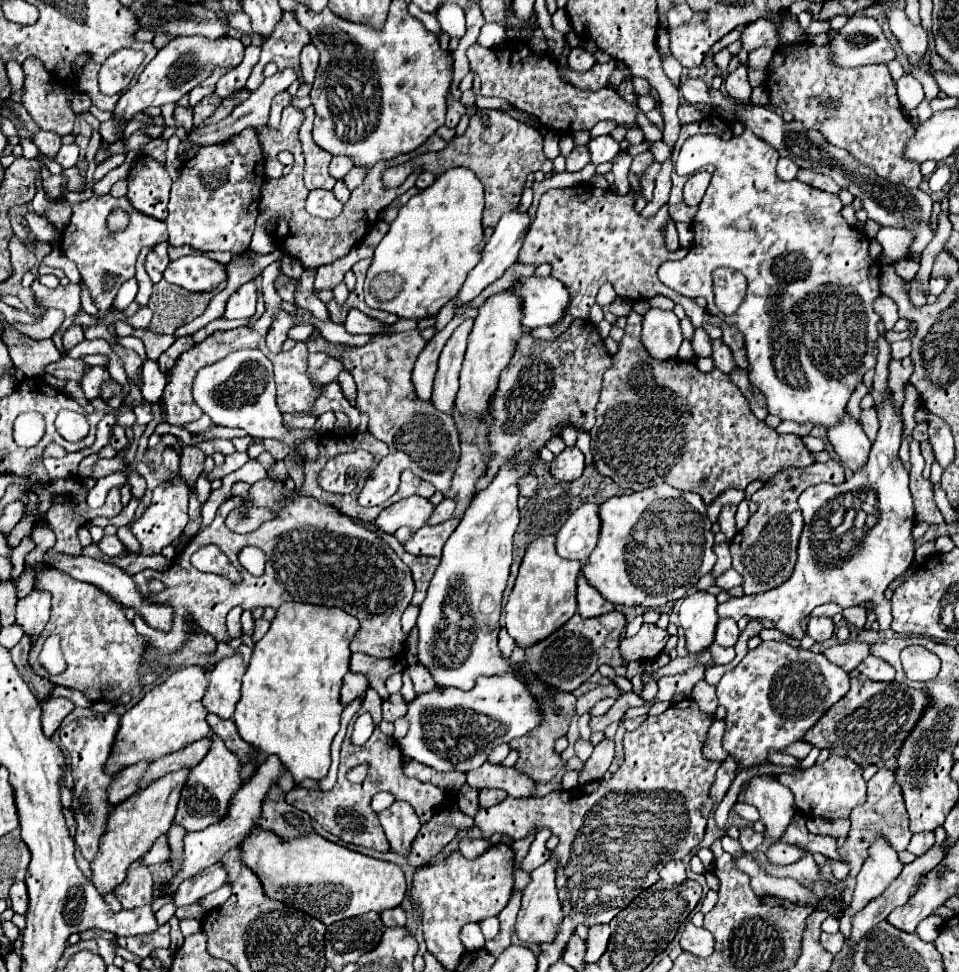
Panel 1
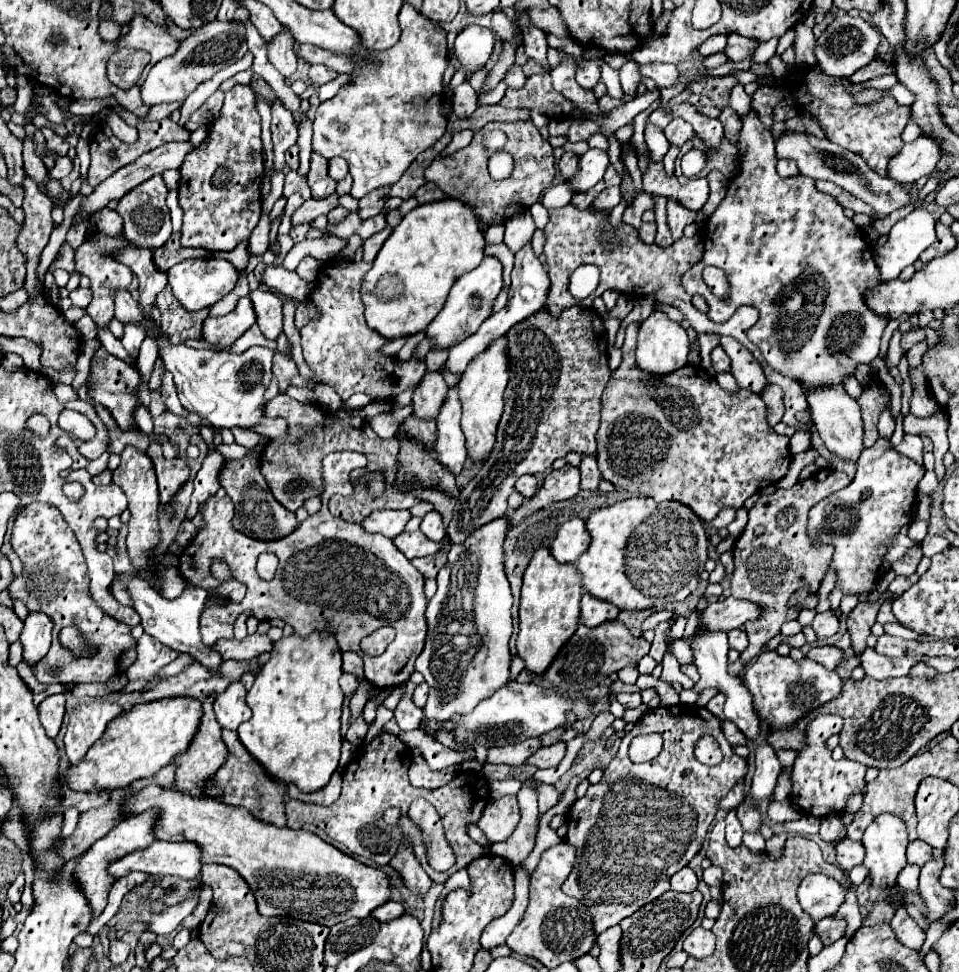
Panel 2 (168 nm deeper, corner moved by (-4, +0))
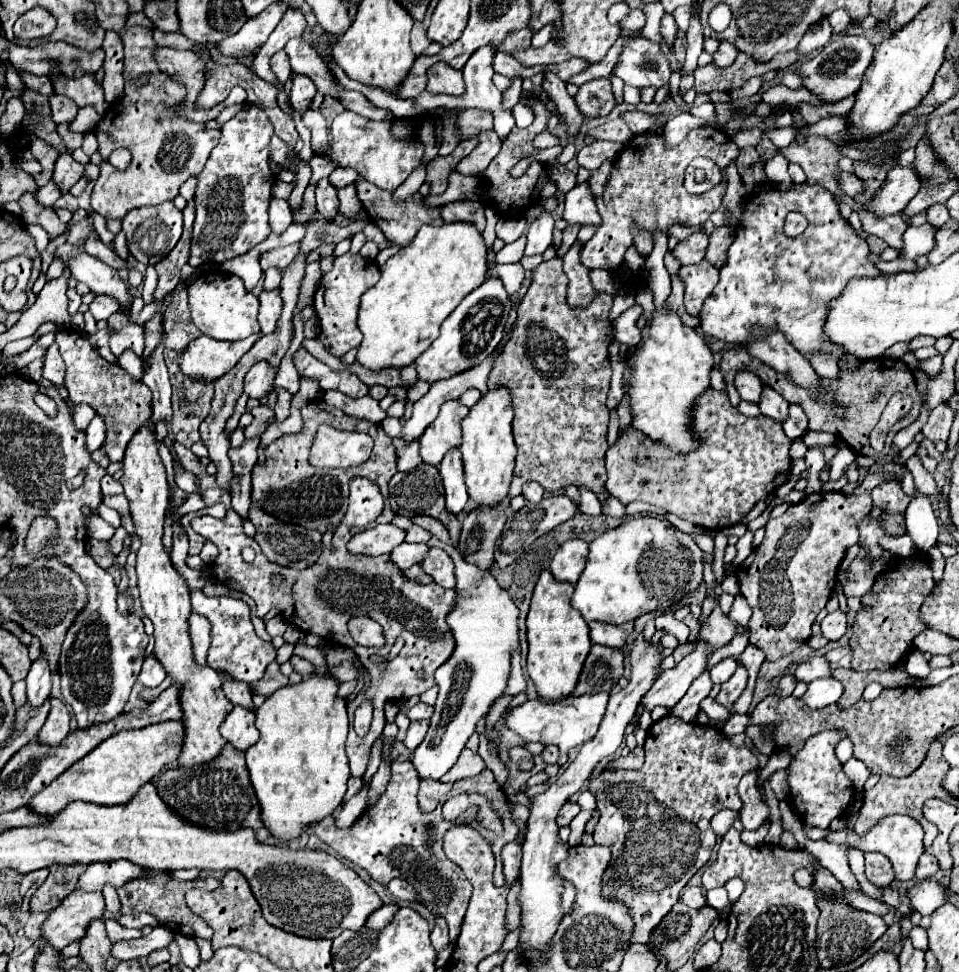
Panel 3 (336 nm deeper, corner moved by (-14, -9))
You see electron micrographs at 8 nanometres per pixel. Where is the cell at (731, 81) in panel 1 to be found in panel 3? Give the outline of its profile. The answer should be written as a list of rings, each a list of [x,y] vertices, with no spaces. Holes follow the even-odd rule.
[[[800,184],[790,192],[768,190],[746,200],[746,212],[728,250],[728,262],[720,268],[720,282],[698,314],[700,328],[724,342],[746,344],[750,328],[768,331],[776,324],[806,358],[820,350],[842,356],[842,350],[826,344],[826,302],[838,296],[850,278],[876,274],[880,272],[868,260],[866,240],[846,224],[826,188]],[[788,212],[800,212],[808,220],[808,228],[798,238],[788,238],[782,230]]]

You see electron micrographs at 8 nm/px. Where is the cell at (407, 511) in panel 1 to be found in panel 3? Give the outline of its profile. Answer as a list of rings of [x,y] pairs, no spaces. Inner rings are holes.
[[[376,524],[364,532],[358,532],[348,542],[348,552],[358,556],[380,556],[390,554],[396,546],[404,542],[406,532],[392,524]]]

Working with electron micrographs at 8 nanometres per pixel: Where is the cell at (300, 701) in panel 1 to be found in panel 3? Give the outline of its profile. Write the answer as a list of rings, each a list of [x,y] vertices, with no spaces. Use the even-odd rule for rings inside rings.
[[[312,676],[296,686],[286,686],[286,688],[280,688],[278,692],[274,692],[274,696],[270,696],[256,712],[256,728],[260,730],[260,740],[246,752],[246,768],[250,772],[250,782],[254,786],[254,792],[256,792],[256,798],[258,798],[258,804],[262,808],[262,814],[260,814],[260,820],[262,824],[270,830],[270,834],[278,840],[294,840],[302,834],[304,828],[324,820],[326,816],[332,816],[344,802],[344,794],[346,794],[346,782],[350,778],[350,768],[348,768],[348,756],[344,752],[344,744],[346,744],[346,734],[348,734],[348,716],[346,716],[346,702],[342,698],[336,696],[338,692],[338,682],[336,680],[330,680],[330,676]]]

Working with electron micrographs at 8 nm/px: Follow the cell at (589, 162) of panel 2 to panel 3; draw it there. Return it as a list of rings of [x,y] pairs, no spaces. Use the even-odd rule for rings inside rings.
[[[586,182],[580,184],[580,186],[574,186],[566,194],[564,204],[566,204],[566,208],[564,208],[562,218],[568,222],[568,226],[576,226],[576,224],[580,224],[580,226],[600,226],[602,224],[602,218],[596,210],[592,192],[590,192]]]

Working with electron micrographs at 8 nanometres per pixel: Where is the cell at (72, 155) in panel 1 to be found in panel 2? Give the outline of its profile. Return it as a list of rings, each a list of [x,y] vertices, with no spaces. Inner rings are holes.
[[[64,155],[56,159],[54,169],[50,169],[48,173],[50,173],[50,179],[64,179],[72,169],[74,169],[74,161],[68,155]]]

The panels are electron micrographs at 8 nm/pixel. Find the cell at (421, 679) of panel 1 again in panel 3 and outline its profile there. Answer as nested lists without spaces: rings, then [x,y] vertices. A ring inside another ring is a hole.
[[[418,702],[418,704],[414,704],[414,706],[406,712],[406,716],[408,716],[410,720],[430,718],[430,716],[432,716],[432,706],[428,706],[428,704],[424,704],[424,702]]]

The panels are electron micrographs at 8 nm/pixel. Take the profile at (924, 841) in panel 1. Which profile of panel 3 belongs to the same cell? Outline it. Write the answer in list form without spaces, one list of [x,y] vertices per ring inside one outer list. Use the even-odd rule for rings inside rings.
[[[924,854],[918,862],[916,878],[926,880],[926,878],[932,878],[936,872],[938,872],[938,860],[934,860],[934,856],[930,856],[930,854]]]

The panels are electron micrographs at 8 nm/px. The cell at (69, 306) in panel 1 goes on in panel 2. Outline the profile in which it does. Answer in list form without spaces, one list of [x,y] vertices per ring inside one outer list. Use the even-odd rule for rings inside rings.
[[[78,287],[78,289],[74,289],[74,291],[70,293],[70,301],[72,301],[74,307],[82,307],[82,309],[86,309],[88,303],[90,303],[90,299],[92,299],[92,291],[90,291],[90,289],[82,289],[82,287]]]

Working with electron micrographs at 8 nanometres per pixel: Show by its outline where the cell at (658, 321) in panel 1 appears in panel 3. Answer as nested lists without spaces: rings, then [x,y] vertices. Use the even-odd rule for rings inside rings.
[[[660,232],[654,234],[654,250],[646,258],[646,286],[654,294],[654,314],[648,326],[648,334],[642,342],[634,348],[634,352],[626,358],[624,376],[622,376],[622,390],[630,398],[630,414],[632,414],[632,428],[646,434],[652,442],[666,446],[672,454],[690,454],[702,446],[702,438],[694,432],[694,408],[698,398],[710,388],[710,372],[714,368],[714,356],[706,338],[696,334],[694,328],[682,324],[680,316],[674,310],[664,308],[666,296],[670,296],[670,276],[664,266],[664,254],[668,252],[668,238]]]

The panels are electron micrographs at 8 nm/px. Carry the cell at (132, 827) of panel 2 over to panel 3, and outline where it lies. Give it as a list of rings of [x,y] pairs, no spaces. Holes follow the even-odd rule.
[[[74,890],[62,904],[50,912],[42,922],[42,938],[56,950],[80,940],[90,924],[90,920],[104,920],[104,898],[100,892],[78,892]]]

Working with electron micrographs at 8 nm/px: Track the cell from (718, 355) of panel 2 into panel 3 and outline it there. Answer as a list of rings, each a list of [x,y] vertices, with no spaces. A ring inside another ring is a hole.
[[[738,372],[738,380],[734,382],[742,400],[746,402],[760,402],[760,394],[762,394],[762,382],[752,374],[752,372]]]

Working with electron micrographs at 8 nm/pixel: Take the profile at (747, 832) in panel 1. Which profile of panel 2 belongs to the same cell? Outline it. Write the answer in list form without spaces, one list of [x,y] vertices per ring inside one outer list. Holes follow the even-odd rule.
[[[742,803],[738,805],[736,813],[738,813],[738,819],[742,823],[742,829],[746,833],[758,833],[760,831],[760,825],[762,825],[762,819],[760,819],[760,813],[756,811],[758,807],[752,807],[750,803]]]

